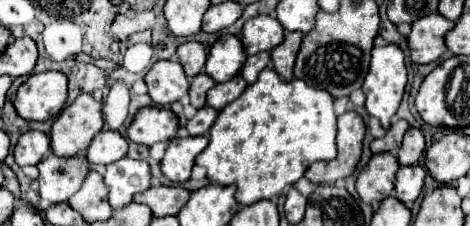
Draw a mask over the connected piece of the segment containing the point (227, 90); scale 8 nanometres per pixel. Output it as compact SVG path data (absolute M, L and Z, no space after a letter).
M234 76L232 80L222 82L222 84L216 84L214 88L210 88L206 102L208 102L210 106L212 106L212 104L230 104L230 102L234 102L234 100L244 92L246 86L248 86L248 84L244 82L242 76Z

